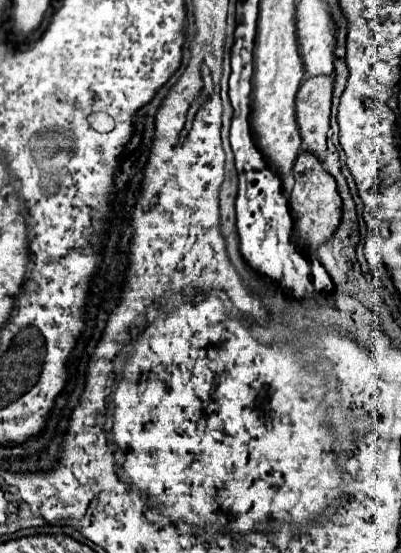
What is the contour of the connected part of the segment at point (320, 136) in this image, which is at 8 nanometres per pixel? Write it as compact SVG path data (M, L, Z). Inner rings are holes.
M333 75L311 77L299 87L295 99L295 117L303 149L313 153L321 161L325 159L327 151L325 141L329 131L331 91L333 91Z

